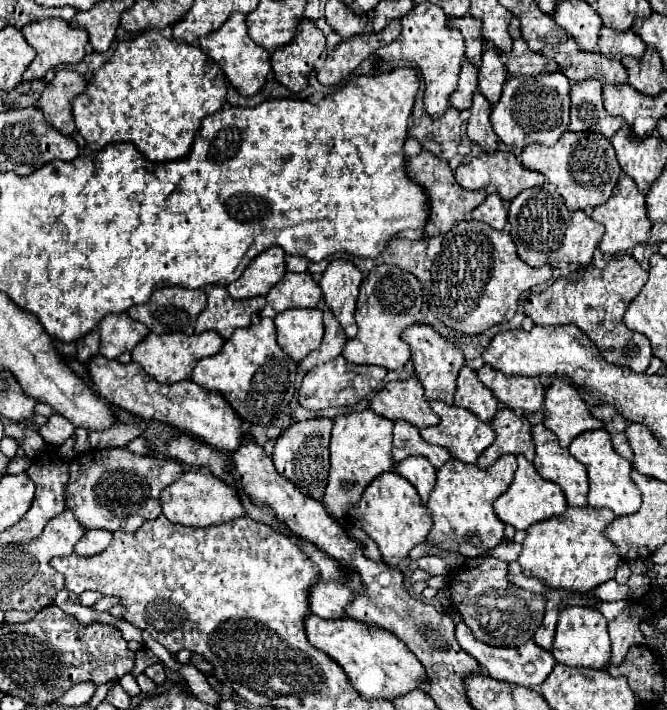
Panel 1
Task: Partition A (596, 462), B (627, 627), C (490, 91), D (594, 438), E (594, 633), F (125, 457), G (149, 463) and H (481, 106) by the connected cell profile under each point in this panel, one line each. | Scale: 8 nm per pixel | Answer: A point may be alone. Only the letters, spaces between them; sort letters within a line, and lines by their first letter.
A D
B
C
E
F G
H

